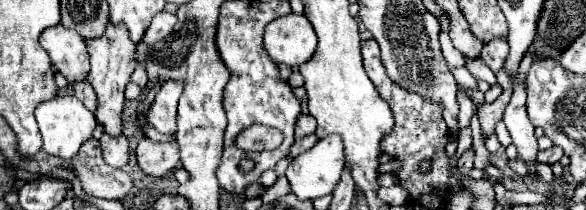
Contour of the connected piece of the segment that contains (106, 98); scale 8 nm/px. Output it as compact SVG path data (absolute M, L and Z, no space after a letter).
M108 24L104 36L96 40L88 40L88 54L90 54L90 74L88 82L98 94L98 110L96 120L104 126L106 134L118 136L122 134L122 104L124 104L124 88L130 82L130 76L136 68L136 44L130 40L128 30L124 24Z

